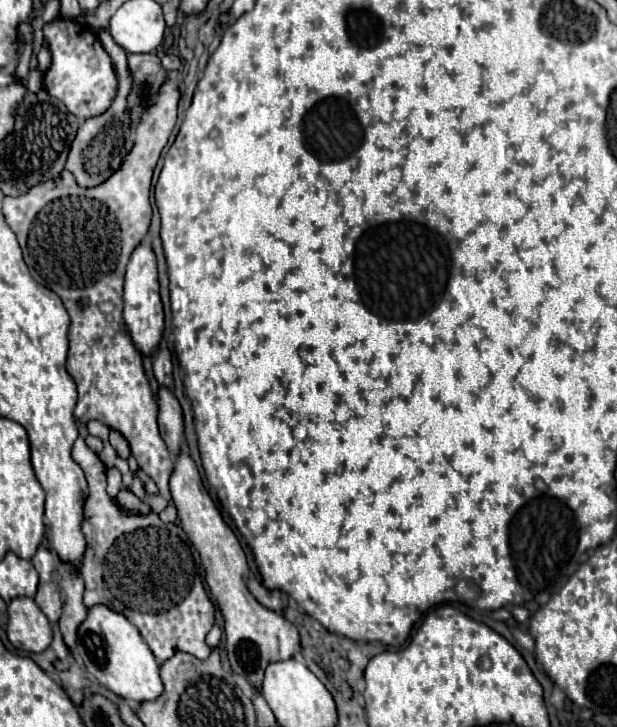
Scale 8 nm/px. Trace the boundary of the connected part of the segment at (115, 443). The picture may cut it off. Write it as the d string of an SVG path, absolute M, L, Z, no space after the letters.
M110 431L110 435L108 435L108 441L110 441L110 445L114 447L114 451L118 453L118 457L122 457L122 459L128 459L130 457L130 447L128 447L128 443L126 443L126 439L118 433L118 431Z

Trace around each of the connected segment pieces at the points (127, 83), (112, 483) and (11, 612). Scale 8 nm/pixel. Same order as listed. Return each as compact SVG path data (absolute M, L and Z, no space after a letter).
M102 31L98 39L102 41L102 47L106 49L106 53L112 59L112 65L114 65L114 71L118 77L118 95L112 101L108 111L104 111L98 117L90 117L80 125L78 135L76 135L74 143L70 145L66 169L74 175L74 179L80 187L98 187L98 183L104 183L114 171L118 171L118 167L122 167L122 159L126 157L126 151L130 151L130 147L134 143L134 131L130 127L130 111L128 111L128 95L132 91L128 53L112 41L108 31Z
M112 467L112 469L108 469L108 495L110 497L114 497L116 493L118 493L118 489L120 489L120 485L122 485L122 475L120 475L120 471L116 469L116 467Z
M18 597L8 605L6 633L16 649L28 653L42 653L52 643L50 623L30 597Z

